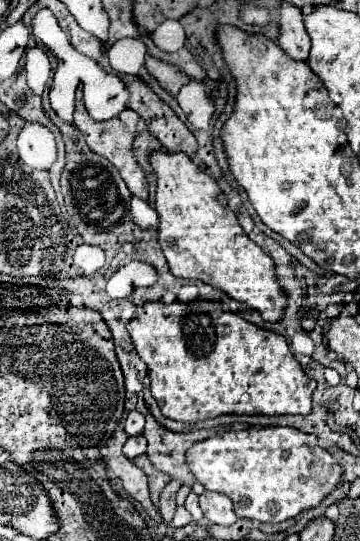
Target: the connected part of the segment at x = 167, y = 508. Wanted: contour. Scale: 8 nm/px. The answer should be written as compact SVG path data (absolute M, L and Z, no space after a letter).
M170 481L170 483L164 487L162 495L160 495L158 509L160 509L160 513L162 513L162 517L164 517L166 523L170 523L172 517L174 517L174 511L176 511L176 491L178 491L178 489L180 489L180 485L174 483L174 481Z

